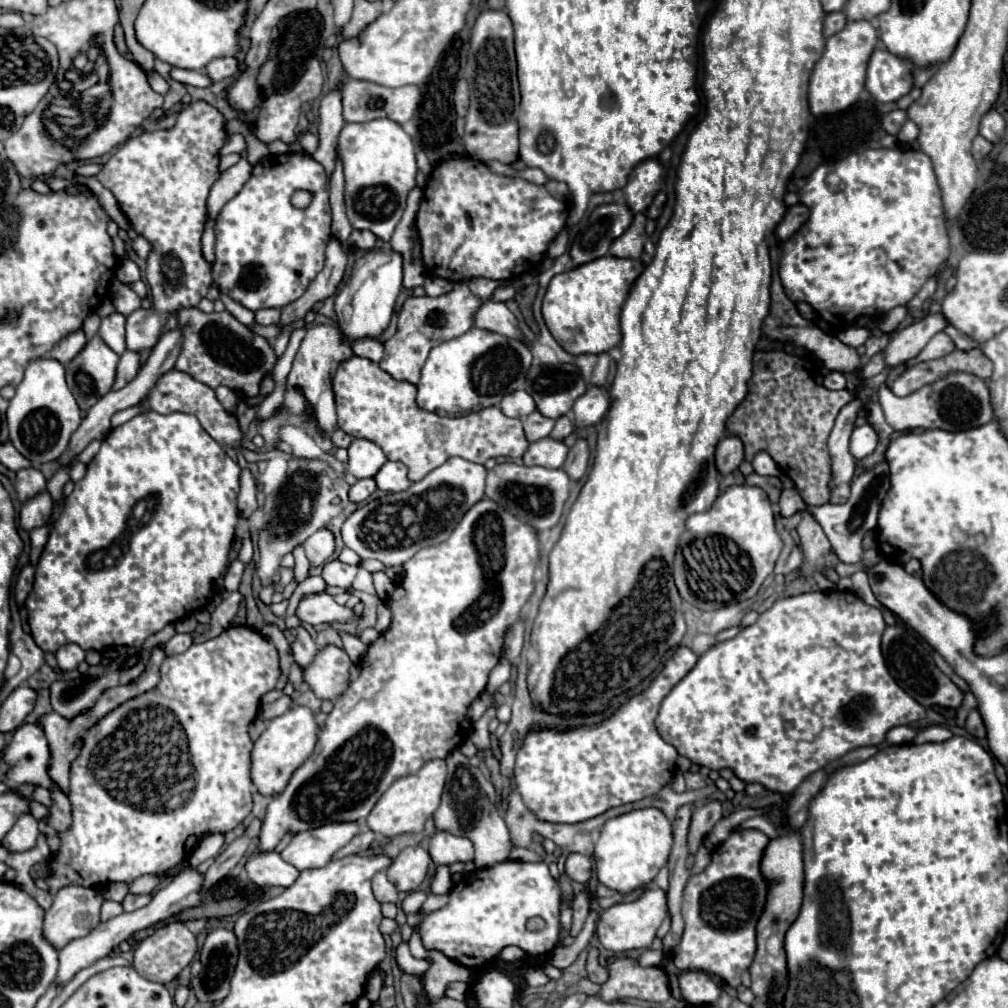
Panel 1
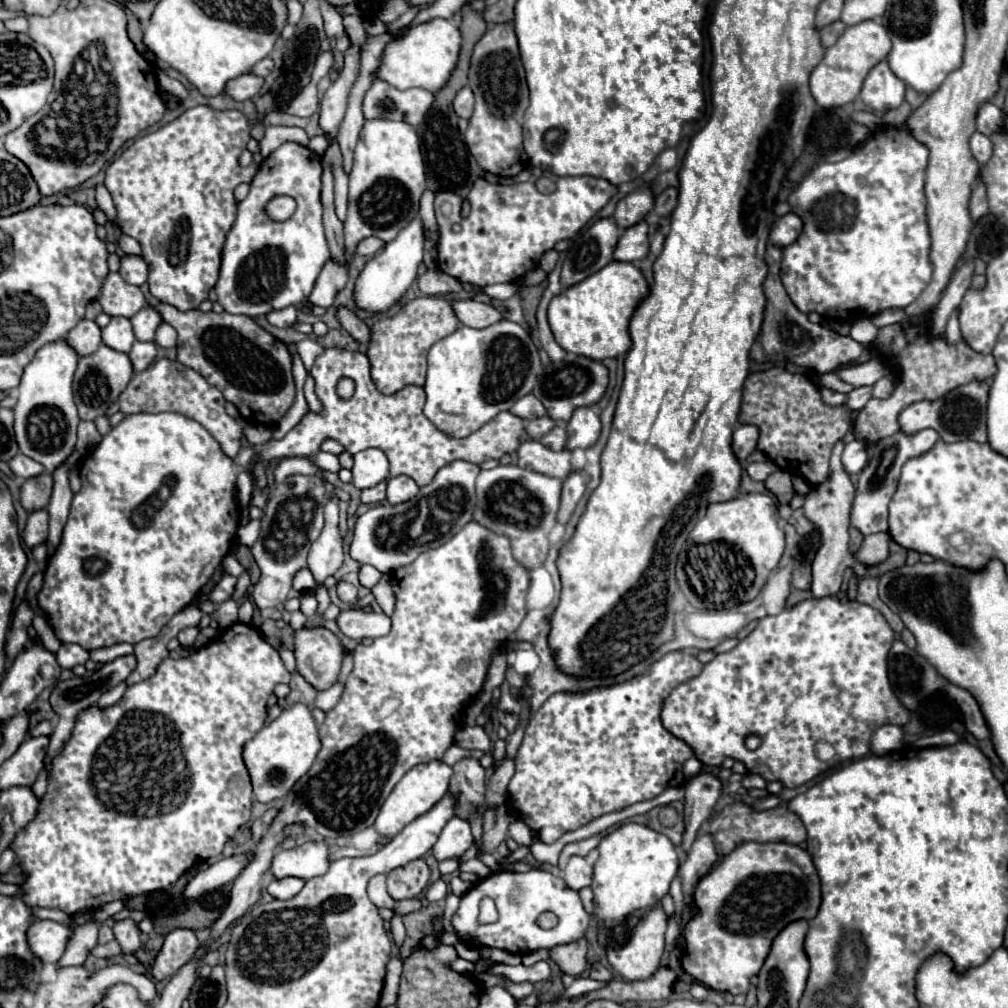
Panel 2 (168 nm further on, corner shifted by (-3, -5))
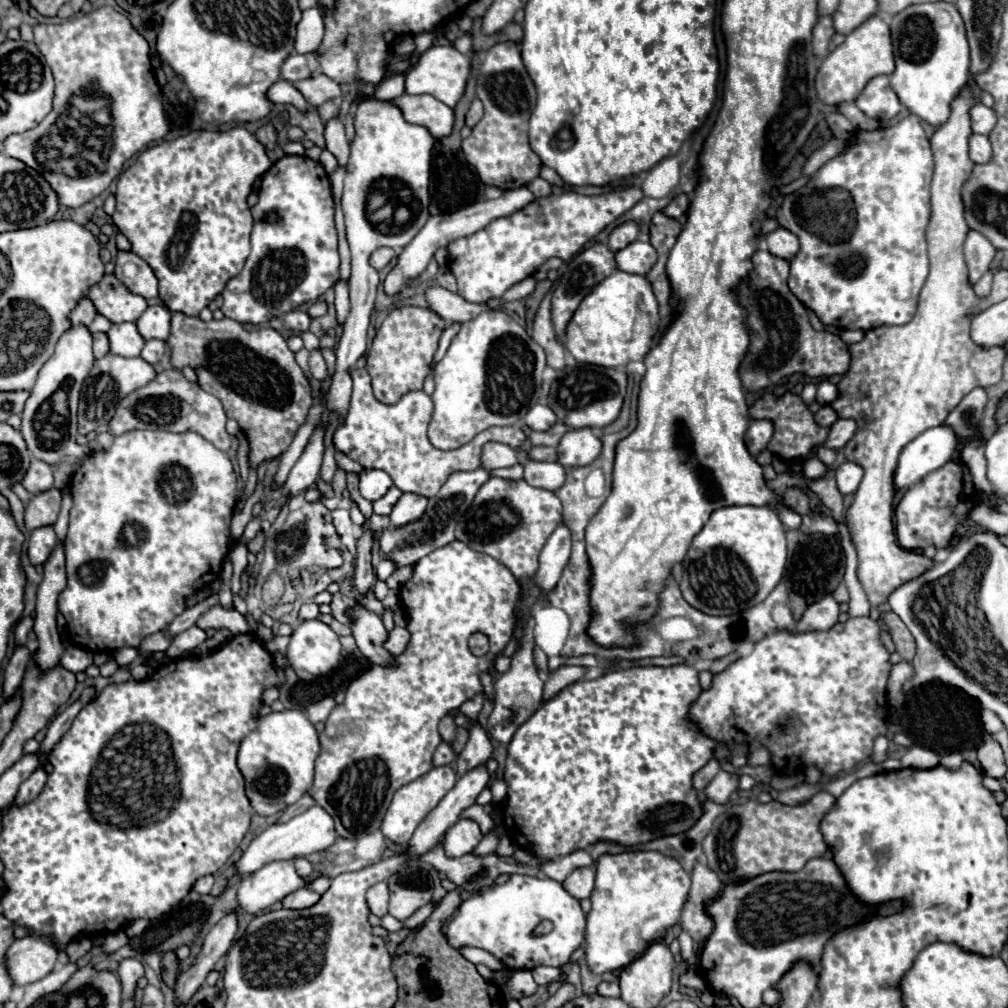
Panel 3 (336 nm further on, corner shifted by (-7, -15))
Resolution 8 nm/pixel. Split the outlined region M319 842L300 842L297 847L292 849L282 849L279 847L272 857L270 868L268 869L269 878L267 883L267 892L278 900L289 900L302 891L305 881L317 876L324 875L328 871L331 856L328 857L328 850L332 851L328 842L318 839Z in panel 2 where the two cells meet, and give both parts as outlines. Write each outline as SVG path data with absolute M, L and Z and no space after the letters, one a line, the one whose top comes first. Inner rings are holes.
M318 839L319 842L300 842L292 849L279 847L272 857L268 869L270 879L281 879L293 876L308 881L311 878L324 875L328 871L331 856L328 857L328 850L332 851L328 842Z
M290 876L281 879L268 880L266 889L268 893L278 900L289 900L302 891L304 884L305 881L301 878Z

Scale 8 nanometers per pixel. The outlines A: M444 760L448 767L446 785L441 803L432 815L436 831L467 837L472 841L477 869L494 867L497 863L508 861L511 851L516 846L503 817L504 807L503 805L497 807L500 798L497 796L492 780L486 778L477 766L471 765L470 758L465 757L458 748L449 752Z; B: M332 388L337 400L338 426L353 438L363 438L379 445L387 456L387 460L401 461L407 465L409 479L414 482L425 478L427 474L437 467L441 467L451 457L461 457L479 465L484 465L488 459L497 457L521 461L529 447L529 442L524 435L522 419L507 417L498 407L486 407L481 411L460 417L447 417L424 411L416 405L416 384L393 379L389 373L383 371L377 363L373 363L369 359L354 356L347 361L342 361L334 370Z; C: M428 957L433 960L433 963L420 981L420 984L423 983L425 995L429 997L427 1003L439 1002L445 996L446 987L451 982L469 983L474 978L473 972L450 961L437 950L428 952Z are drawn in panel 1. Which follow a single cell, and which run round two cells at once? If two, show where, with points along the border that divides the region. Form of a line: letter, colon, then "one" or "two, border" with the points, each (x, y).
A: one
B: one
C: one

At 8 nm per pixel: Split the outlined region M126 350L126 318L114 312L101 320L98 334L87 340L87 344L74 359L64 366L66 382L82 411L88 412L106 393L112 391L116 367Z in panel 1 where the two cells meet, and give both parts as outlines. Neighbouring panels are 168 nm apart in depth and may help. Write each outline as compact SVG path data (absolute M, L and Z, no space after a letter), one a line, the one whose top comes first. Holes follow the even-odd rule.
M114 312L104 317L98 334L117 355L121 356L126 350L126 318L121 313Z
M96 334L89 338L81 352L64 366L67 385L82 411L88 412L101 397L112 391L119 358L120 356L105 344L101 336Z

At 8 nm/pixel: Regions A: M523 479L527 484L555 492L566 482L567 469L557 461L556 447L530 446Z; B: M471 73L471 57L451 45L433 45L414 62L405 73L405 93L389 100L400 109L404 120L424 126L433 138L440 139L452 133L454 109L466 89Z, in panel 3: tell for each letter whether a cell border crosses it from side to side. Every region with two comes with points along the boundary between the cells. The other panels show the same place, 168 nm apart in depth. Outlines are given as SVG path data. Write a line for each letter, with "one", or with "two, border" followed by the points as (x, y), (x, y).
A: two, border (529, 459), (543, 460), (556, 461)
B: two, border (405, 93), (429, 93), (452, 108)

